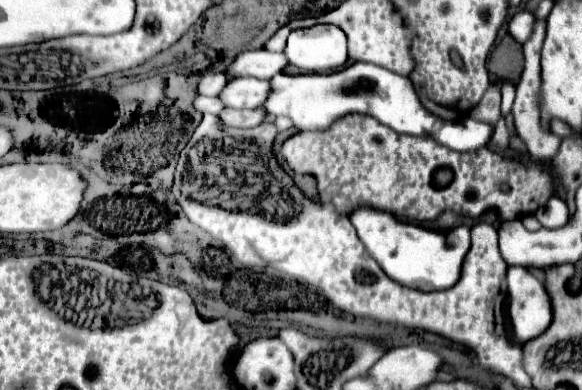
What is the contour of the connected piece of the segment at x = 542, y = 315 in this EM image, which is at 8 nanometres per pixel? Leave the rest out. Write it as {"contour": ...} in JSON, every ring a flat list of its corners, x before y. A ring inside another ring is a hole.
{"contour":[[522,266,508,268,508,316,514,328,514,344,536,338,552,320,544,282]]}

